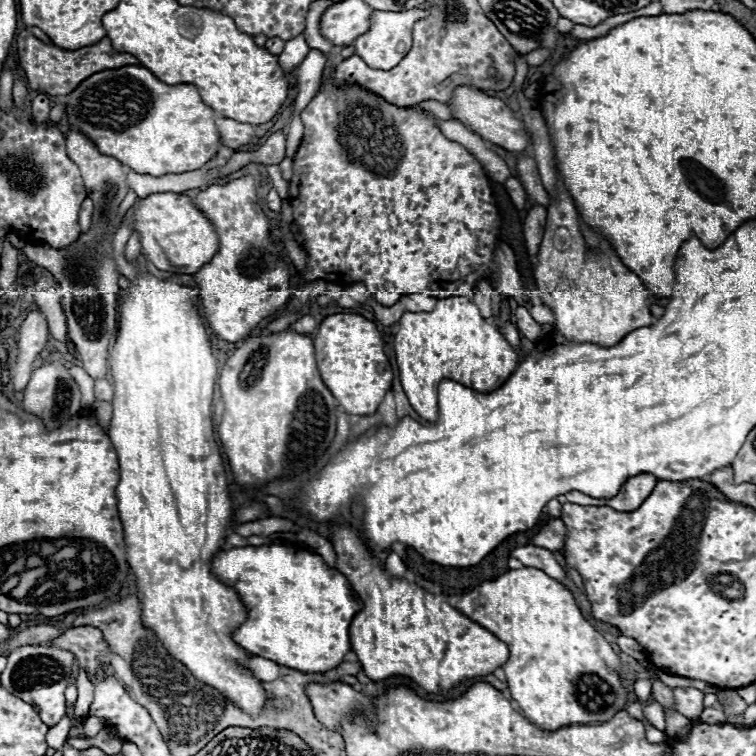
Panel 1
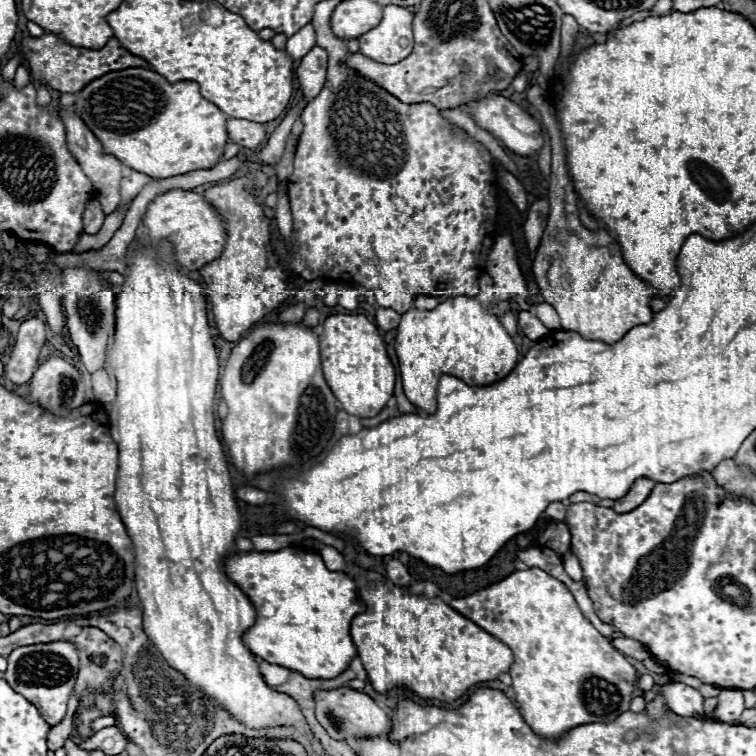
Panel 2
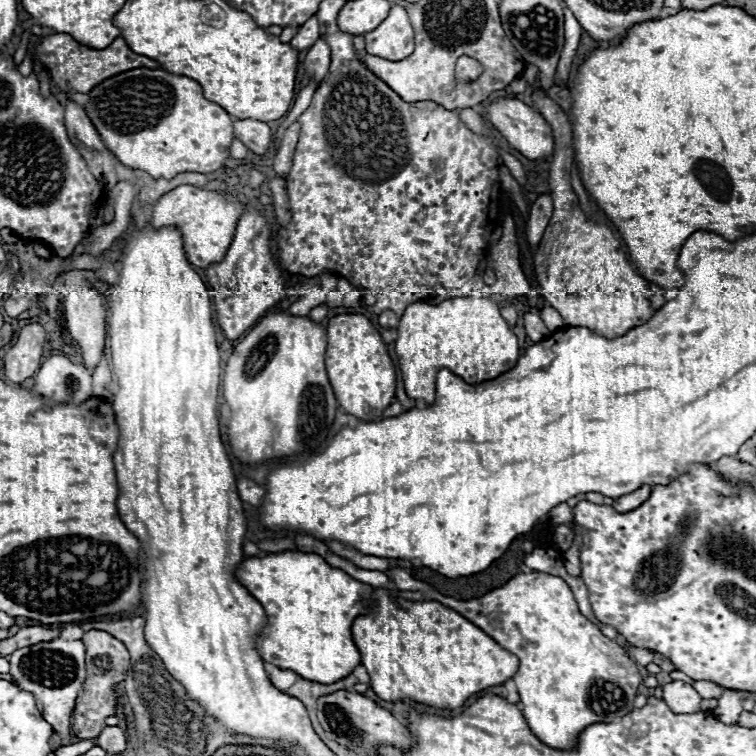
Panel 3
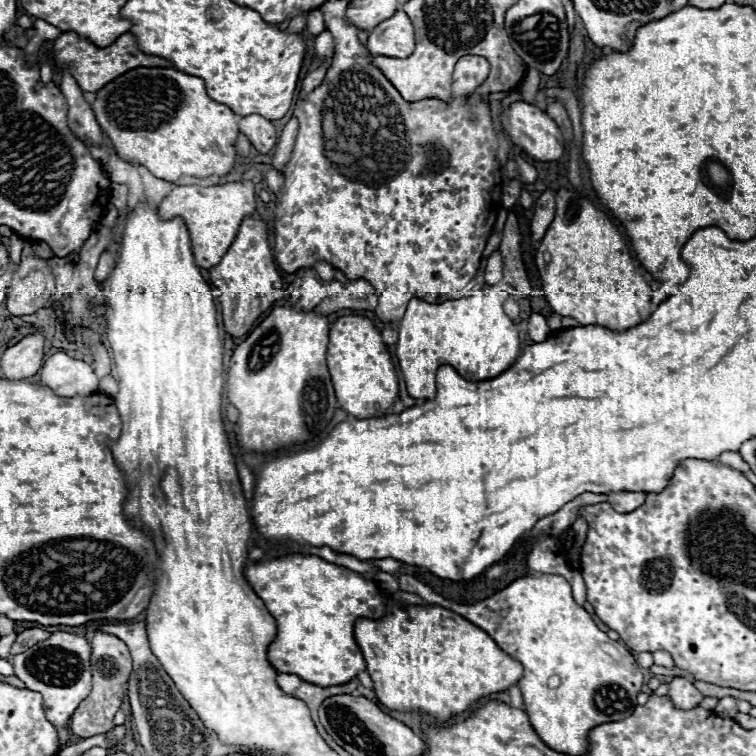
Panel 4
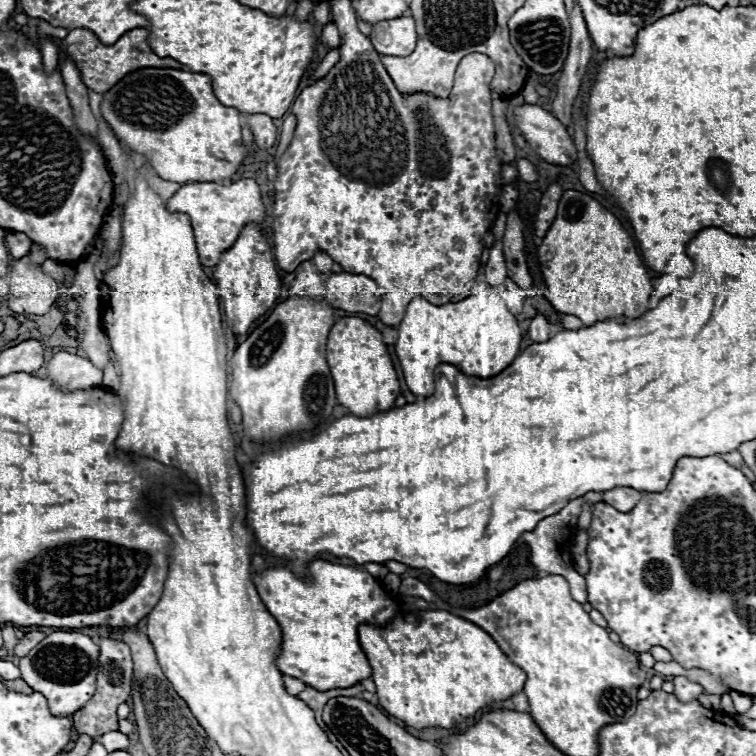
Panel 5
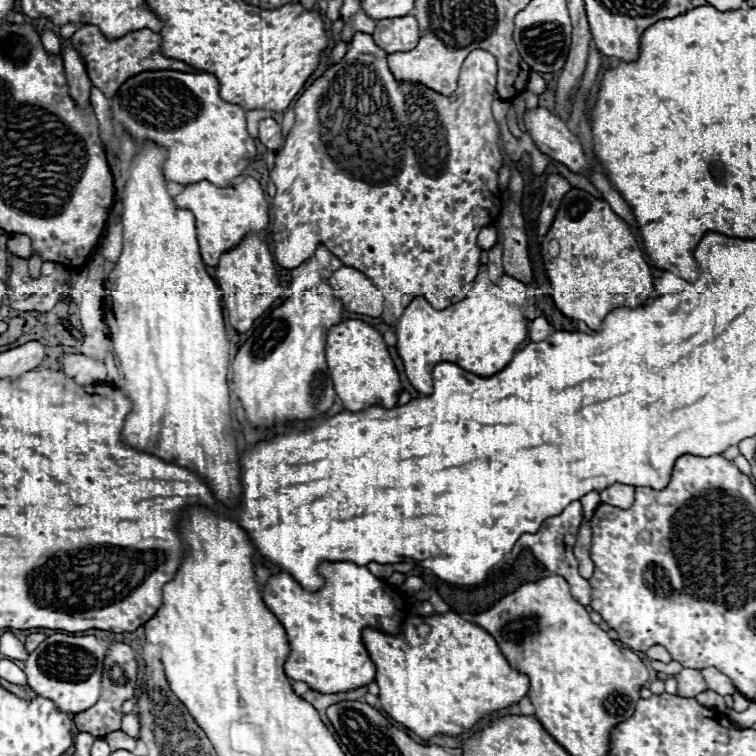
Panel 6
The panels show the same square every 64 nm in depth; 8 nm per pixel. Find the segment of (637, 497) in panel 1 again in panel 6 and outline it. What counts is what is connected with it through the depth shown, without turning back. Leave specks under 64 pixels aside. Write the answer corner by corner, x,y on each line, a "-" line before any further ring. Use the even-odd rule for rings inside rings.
612,484
604,490
600,490
600,498
604,504
618,506
618,508
630,508
634,502
634,486

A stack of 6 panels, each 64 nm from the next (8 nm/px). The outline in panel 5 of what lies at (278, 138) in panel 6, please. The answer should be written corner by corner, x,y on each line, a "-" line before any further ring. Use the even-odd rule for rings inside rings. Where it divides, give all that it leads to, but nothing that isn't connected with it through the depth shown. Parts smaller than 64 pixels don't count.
254,114
246,120
246,124
252,126
254,130
254,142
264,148
264,150
270,150
276,146
276,140
278,140
278,130
276,126
272,124
272,118
266,116
266,114

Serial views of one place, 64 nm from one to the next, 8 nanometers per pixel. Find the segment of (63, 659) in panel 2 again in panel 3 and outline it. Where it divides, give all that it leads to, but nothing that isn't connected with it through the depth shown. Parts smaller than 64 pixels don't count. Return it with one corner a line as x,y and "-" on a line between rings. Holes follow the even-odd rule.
62,636
40,642
28,648
20,648
18,652
8,656
10,674
18,682
18,686
26,692
34,692
42,716
52,724
54,732
60,734
62,744
70,740
70,714
74,710
76,698
82,692
82,684
86,680
86,646
82,640
64,640

